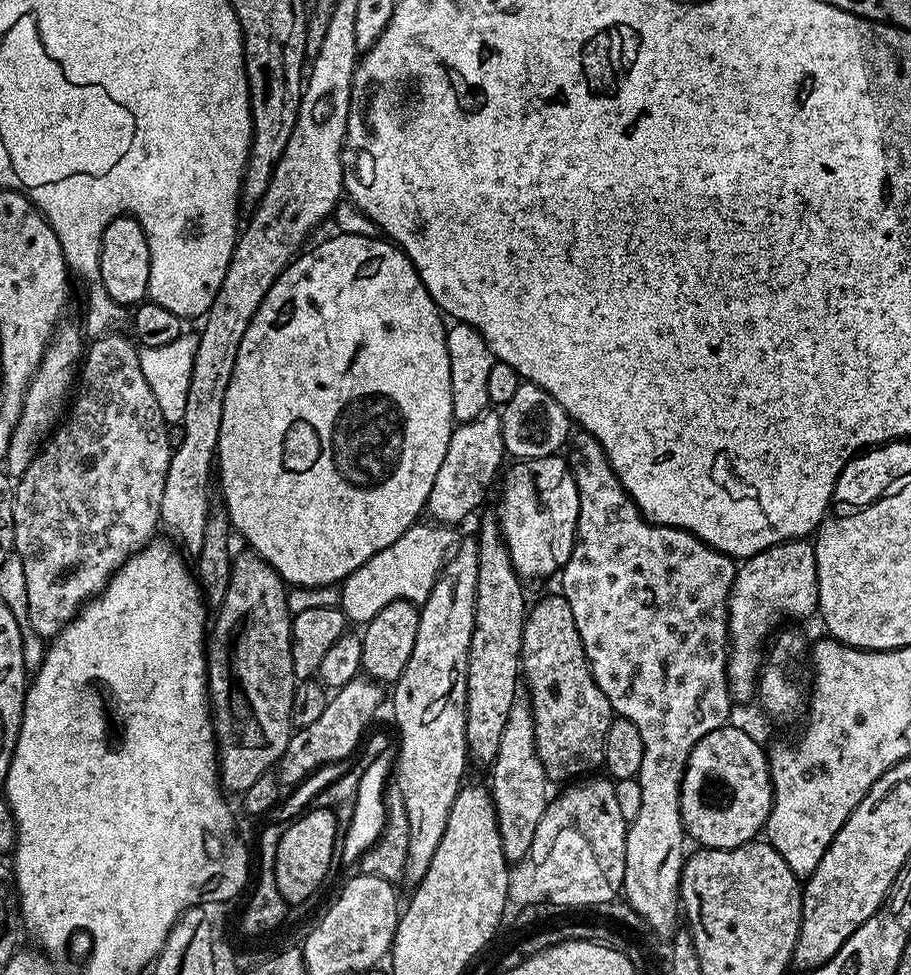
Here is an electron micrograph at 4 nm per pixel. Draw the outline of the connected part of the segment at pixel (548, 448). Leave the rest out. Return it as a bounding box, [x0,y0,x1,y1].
[501,382,570,461]

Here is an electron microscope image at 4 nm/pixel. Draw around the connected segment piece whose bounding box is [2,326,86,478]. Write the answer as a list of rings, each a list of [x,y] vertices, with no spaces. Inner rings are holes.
[[[57,327],[56,335],[48,344],[38,370],[32,376],[31,382],[24,395],[22,414],[12,431],[10,446],[6,450],[6,458],[2,461],[3,467],[9,476],[19,478],[34,462],[49,436],[56,431],[66,412],[69,403],[68,391],[73,391],[78,380],[78,365],[86,351],[85,341],[80,341],[80,332],[76,328]],[[64,403],[65,408],[64,408]],[[61,415],[61,416],[60,416]]]

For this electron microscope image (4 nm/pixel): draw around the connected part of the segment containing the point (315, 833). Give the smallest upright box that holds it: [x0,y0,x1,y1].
[274,806,338,906]

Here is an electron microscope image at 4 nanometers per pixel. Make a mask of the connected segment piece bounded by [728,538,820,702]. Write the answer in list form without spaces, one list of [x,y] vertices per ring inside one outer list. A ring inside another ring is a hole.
[[[801,538],[787,540],[785,544],[775,544],[747,557],[737,567],[732,593],[728,599],[728,690],[733,701],[748,700],[751,696],[753,699],[757,695],[762,665],[766,660],[766,641],[773,635],[772,628],[779,629],[780,620],[800,620],[811,612],[813,615],[819,603],[816,546],[811,539]]]

